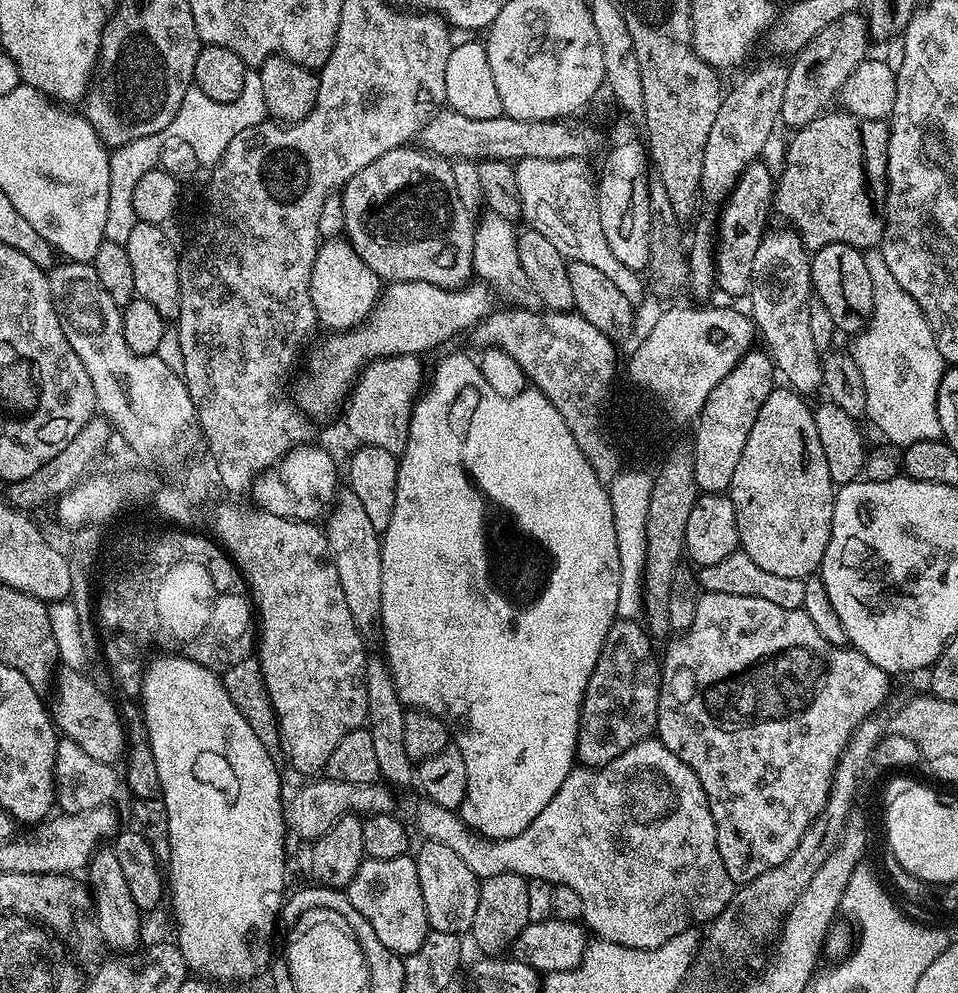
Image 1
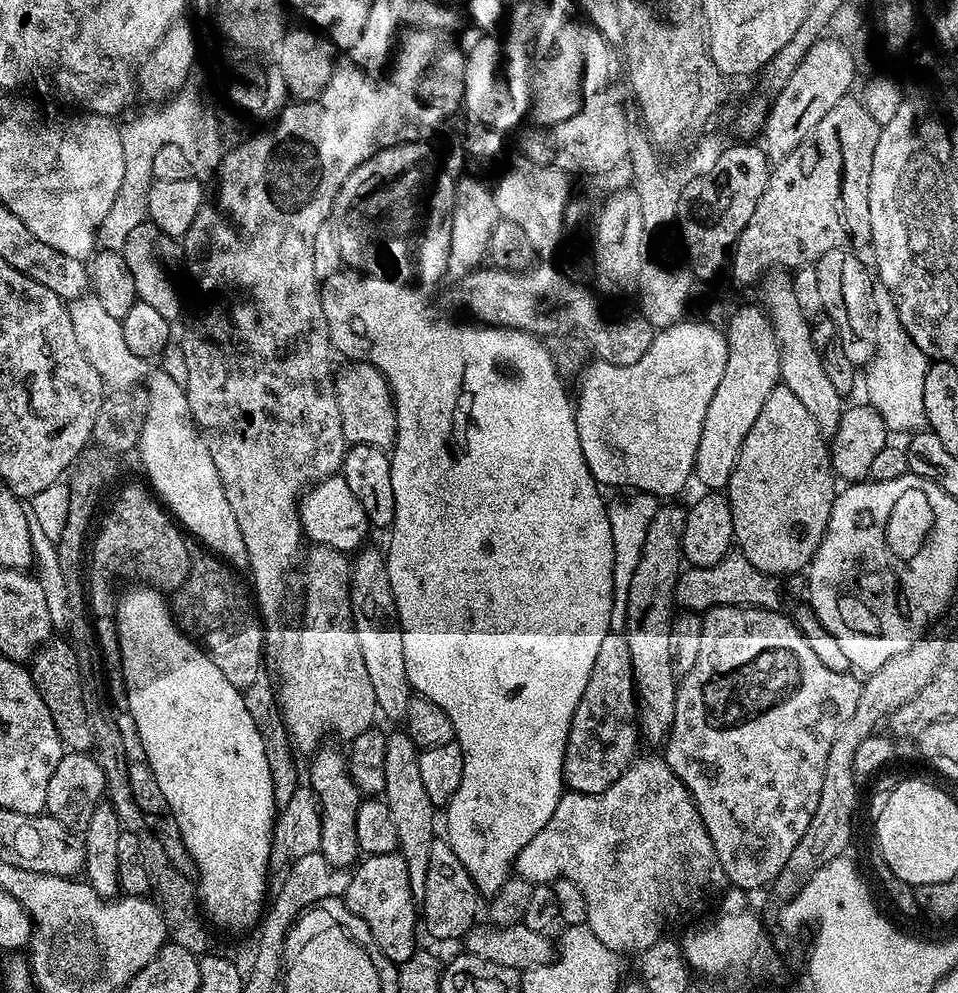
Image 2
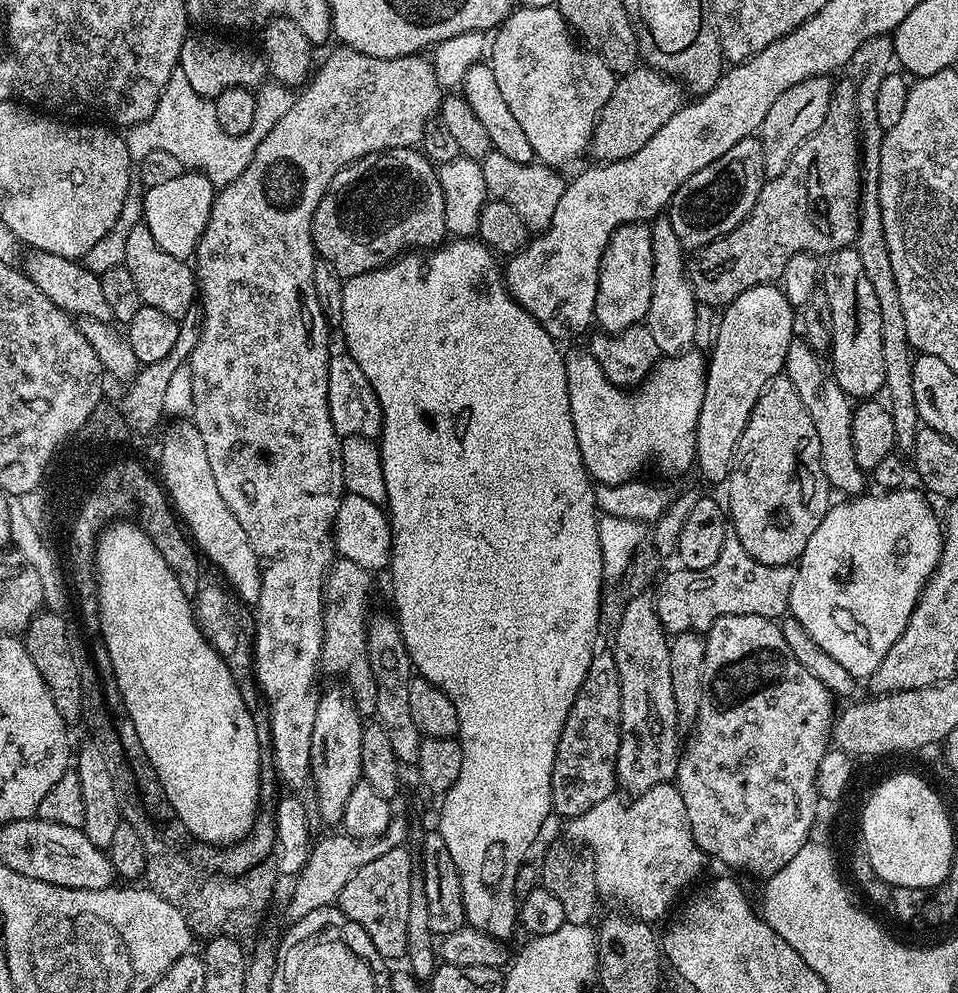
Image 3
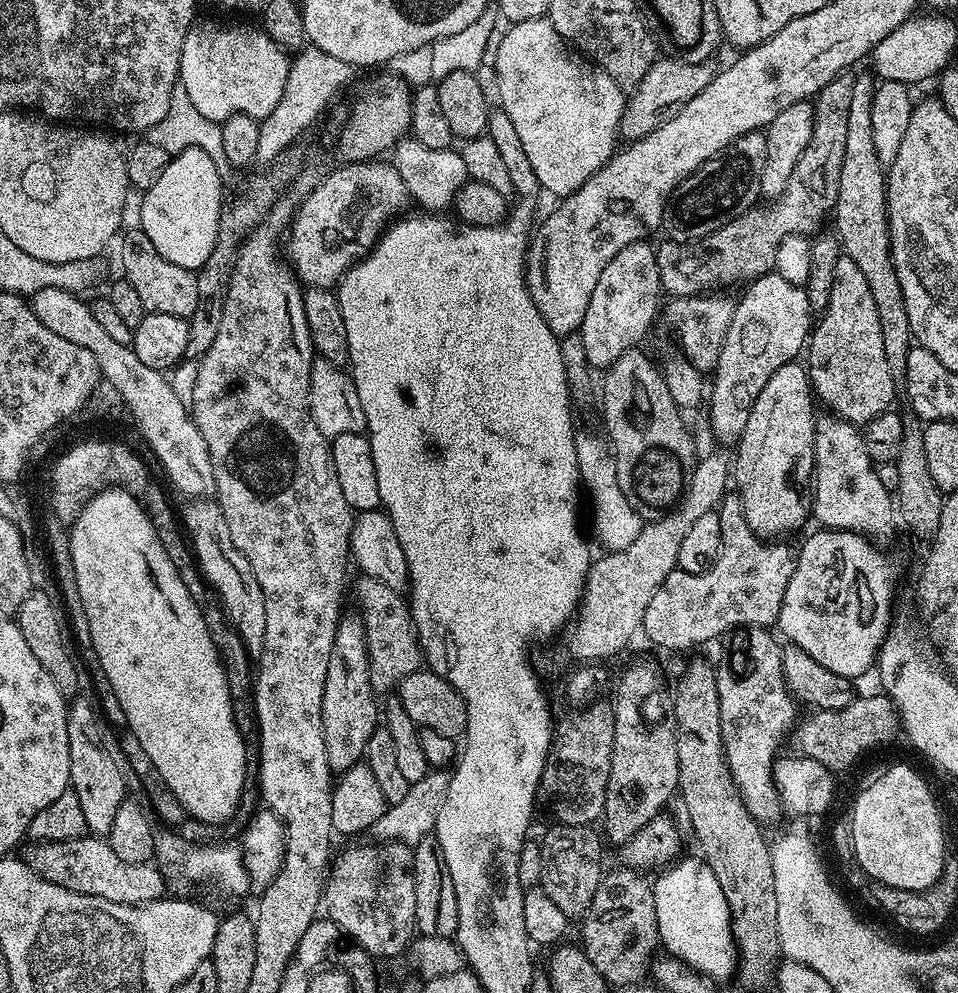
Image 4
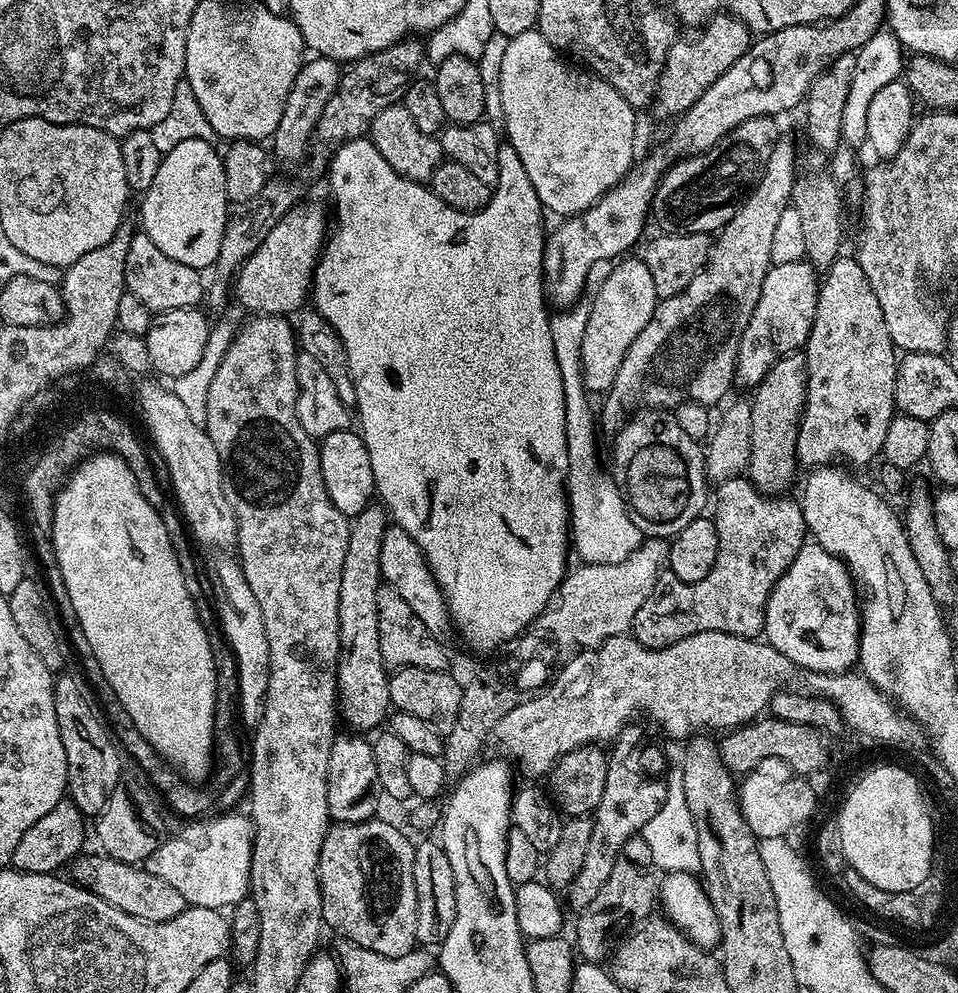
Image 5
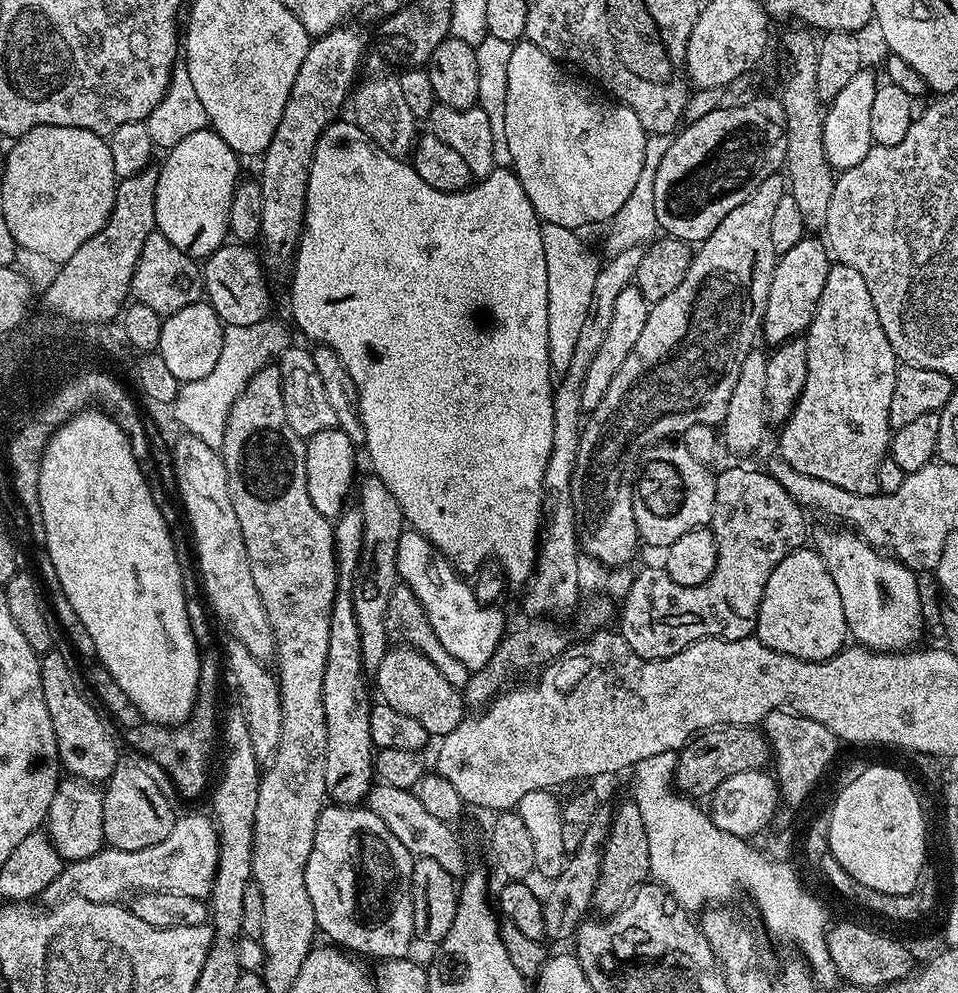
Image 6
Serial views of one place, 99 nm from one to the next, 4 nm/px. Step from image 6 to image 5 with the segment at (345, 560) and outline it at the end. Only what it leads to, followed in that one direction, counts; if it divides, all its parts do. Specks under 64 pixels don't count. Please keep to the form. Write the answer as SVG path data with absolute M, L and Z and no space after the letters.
M344 734L337 735L336 741L332 744L330 750L330 766L328 767L328 781L326 782L326 802L328 803L328 815L337 824L353 824L354 822L362 822L363 820L373 819L377 815L376 812L380 808L380 800L382 801L382 793L380 790L380 783L378 782L378 770L374 766L374 750L371 743L366 739L363 740L363 735L360 734L348 734L352 736L344 736Z

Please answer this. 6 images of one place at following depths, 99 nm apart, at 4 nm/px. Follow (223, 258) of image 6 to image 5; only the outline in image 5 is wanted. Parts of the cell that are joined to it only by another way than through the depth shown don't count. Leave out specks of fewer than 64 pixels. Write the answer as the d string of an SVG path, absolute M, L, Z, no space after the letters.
M297 202L273 226L270 234L262 238L258 250L235 273L235 303L237 300L242 307L249 308L249 313L287 317L288 312L299 313L309 303L312 274L330 235L330 216L324 213L322 205L304 203Z

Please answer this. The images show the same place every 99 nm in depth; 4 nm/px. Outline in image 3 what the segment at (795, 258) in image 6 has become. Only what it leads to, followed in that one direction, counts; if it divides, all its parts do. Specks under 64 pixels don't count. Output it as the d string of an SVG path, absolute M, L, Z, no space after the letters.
M775 283L750 286L743 294L738 294L734 302L730 302L719 313L720 325L716 328L716 345L712 348L712 356L707 357L708 377L706 378L706 394L702 398L702 410L698 414L696 427L696 463L695 467L712 484L723 485L727 481L738 442L742 438L742 430L746 430L746 422L750 422L750 414L758 402L764 387L776 376L781 375L786 362L786 354L790 350L794 333L798 328L798 316L792 304L786 298L784 289Z

